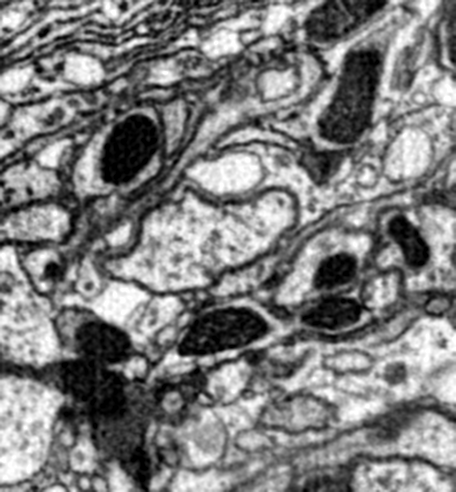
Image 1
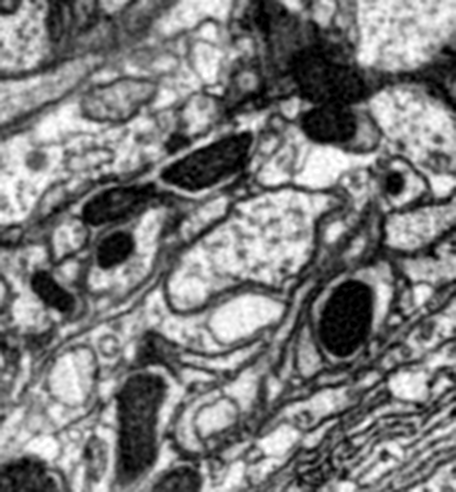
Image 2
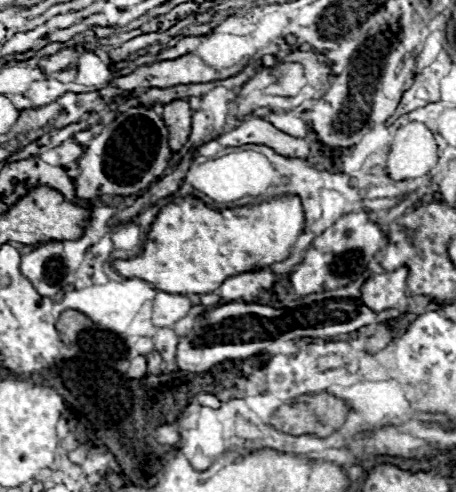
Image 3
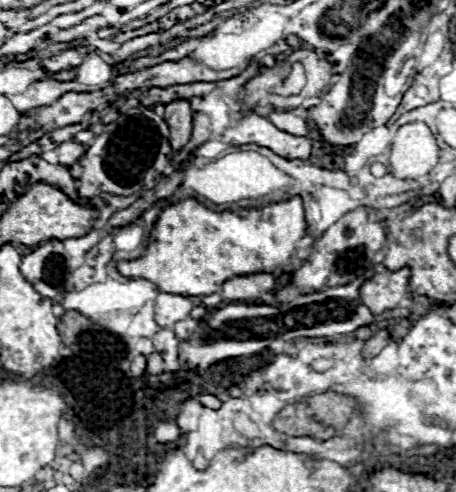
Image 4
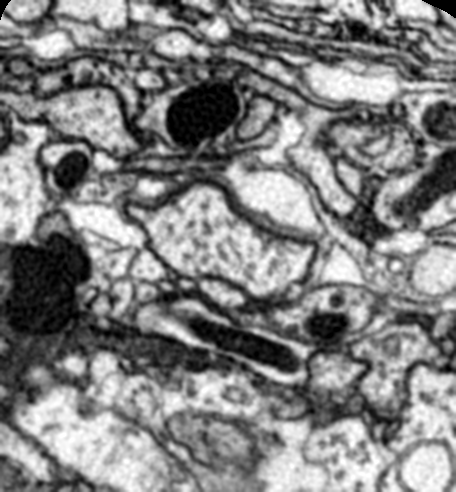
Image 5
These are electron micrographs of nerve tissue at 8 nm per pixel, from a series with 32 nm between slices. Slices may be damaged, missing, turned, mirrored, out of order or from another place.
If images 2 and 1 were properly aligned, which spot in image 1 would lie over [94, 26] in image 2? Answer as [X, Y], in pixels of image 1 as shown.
[309, 490]

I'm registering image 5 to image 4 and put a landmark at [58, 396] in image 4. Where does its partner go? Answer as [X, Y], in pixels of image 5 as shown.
[3, 276]

